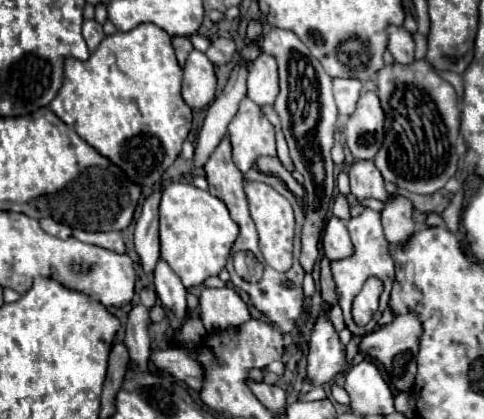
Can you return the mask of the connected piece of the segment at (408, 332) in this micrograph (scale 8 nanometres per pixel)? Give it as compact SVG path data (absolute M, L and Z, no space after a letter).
M409 312L405 316L397 316L391 324L383 326L381 330L375 330L367 336L361 338L361 344L359 344L359 352L379 360L385 368L385 372L389 374L391 382L395 382L395 388L399 392L409 392L413 382L415 382L415 374L417 374L417 364L415 364L415 358L417 358L417 350L419 350L419 336L421 336L421 322L417 318L417 314Z

